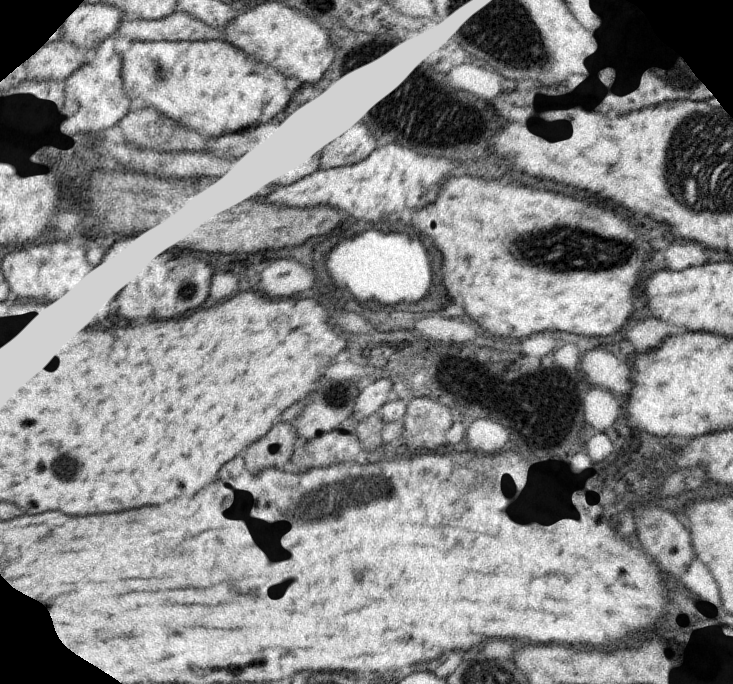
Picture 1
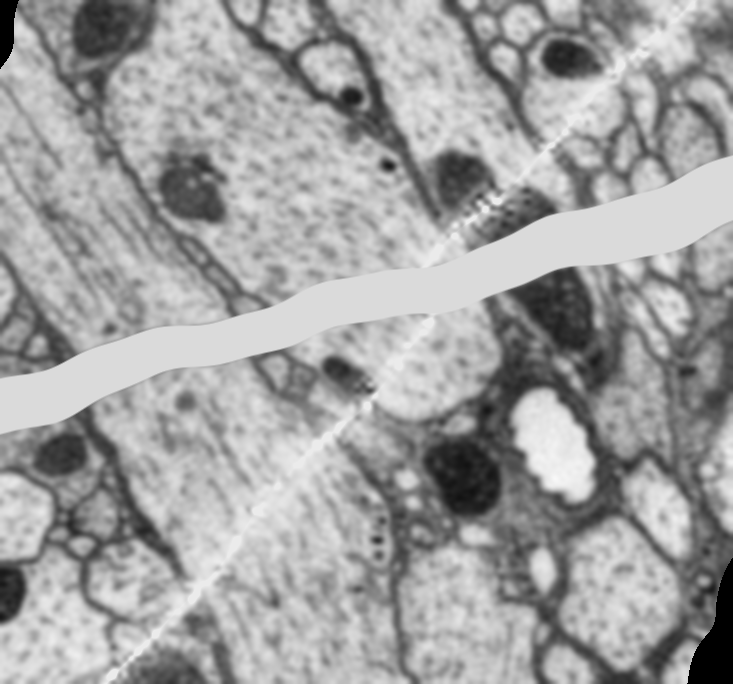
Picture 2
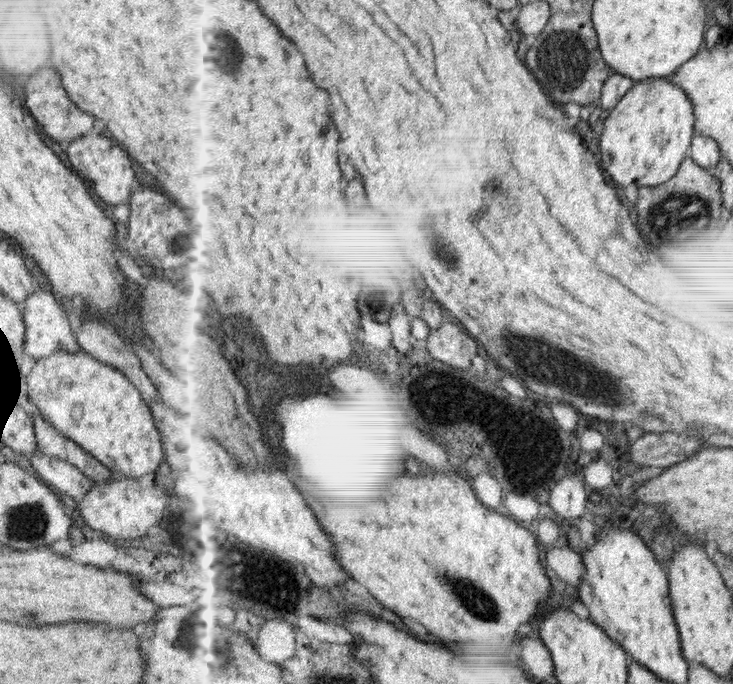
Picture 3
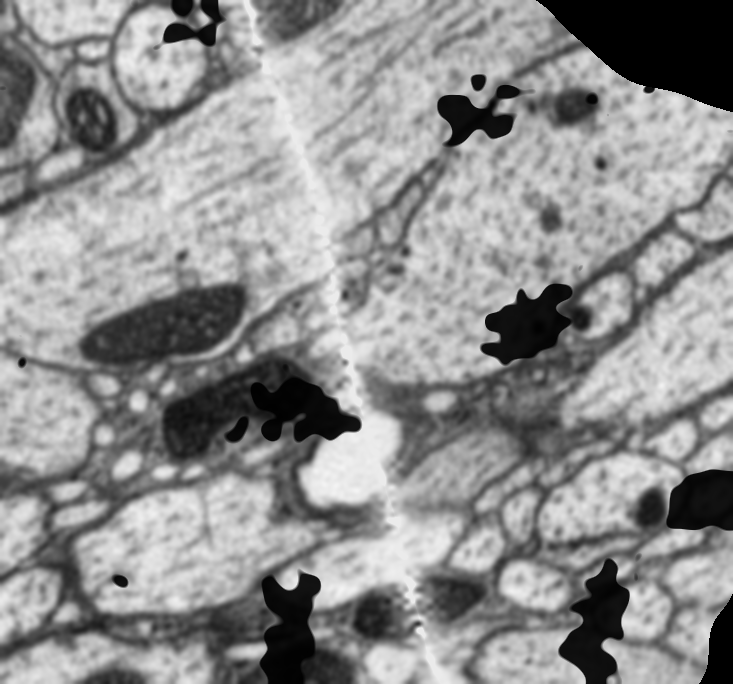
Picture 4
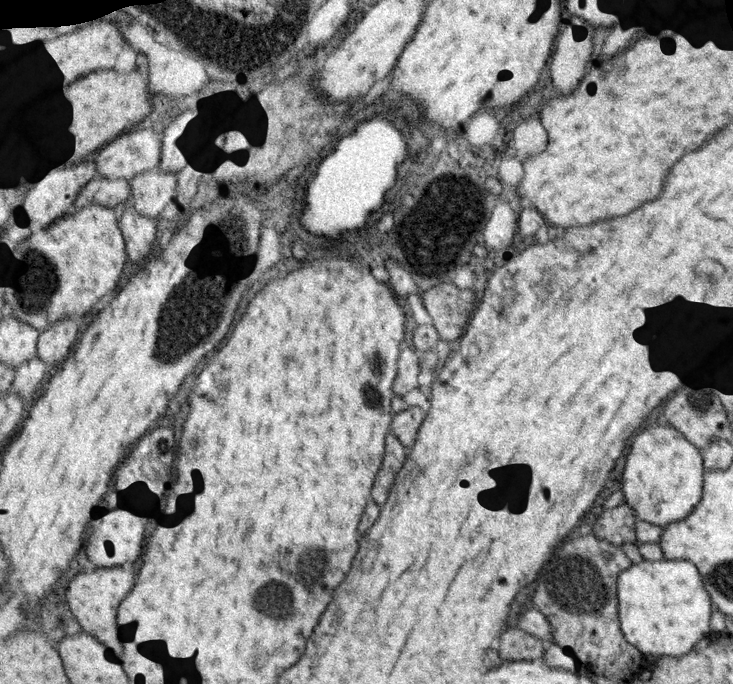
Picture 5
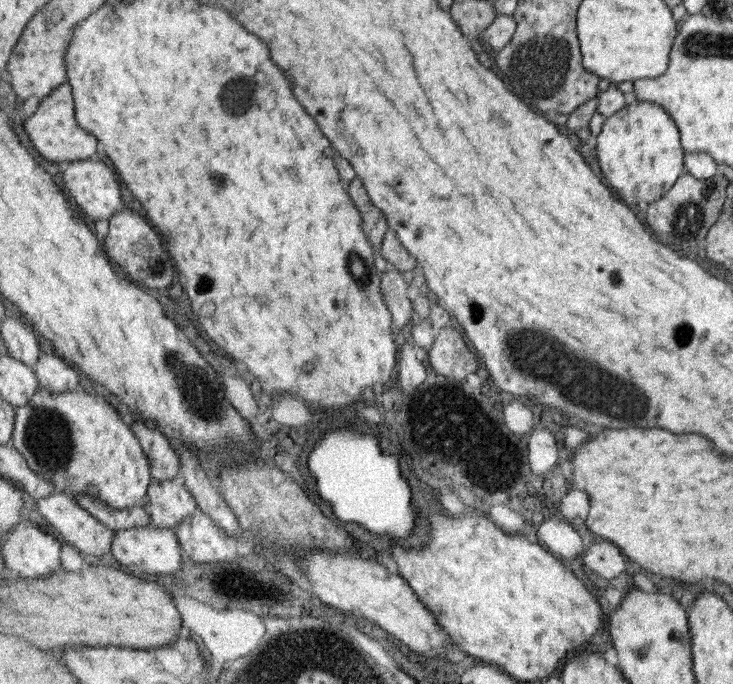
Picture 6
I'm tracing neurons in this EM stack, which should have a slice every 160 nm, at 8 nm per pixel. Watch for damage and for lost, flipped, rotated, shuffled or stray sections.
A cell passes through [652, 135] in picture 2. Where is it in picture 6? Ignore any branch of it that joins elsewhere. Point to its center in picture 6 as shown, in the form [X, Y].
[77, 527]

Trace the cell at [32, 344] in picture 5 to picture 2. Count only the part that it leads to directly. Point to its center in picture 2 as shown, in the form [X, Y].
[522, 21]

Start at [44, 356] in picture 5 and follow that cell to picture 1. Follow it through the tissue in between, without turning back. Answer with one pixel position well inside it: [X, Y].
[95, 95]

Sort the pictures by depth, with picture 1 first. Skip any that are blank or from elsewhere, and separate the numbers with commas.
1, 3, 4, 6, 5, 2

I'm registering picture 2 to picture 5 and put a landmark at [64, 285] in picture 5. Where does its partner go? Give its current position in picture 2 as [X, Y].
[534, 81]

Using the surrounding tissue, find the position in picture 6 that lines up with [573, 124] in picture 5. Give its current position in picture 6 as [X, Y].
[605, 523]

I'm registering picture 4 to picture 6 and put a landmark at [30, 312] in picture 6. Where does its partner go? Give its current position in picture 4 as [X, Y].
[702, 406]

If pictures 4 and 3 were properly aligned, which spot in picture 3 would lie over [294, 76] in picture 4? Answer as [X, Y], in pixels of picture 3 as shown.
[509, 123]

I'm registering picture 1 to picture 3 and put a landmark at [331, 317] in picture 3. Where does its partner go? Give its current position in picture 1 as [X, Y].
[329, 346]

